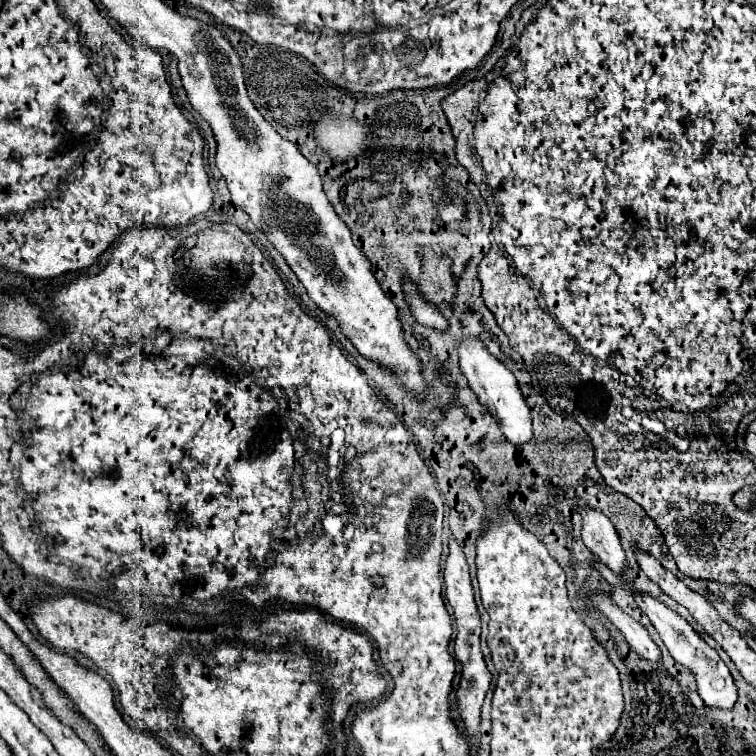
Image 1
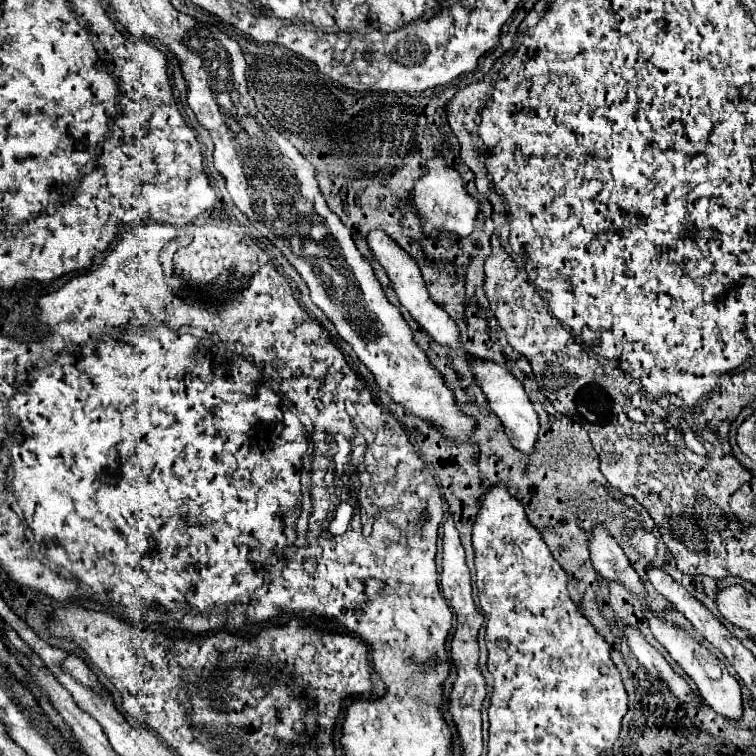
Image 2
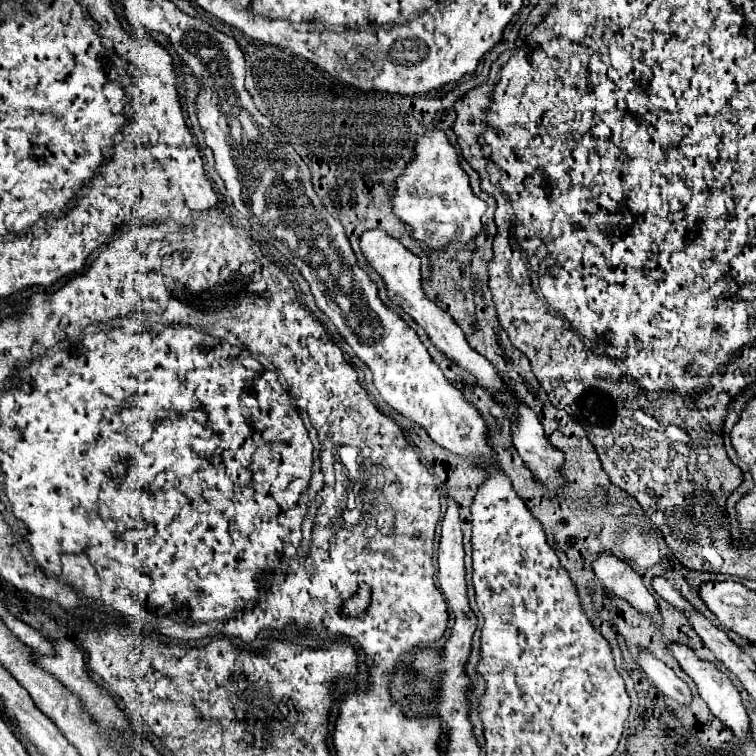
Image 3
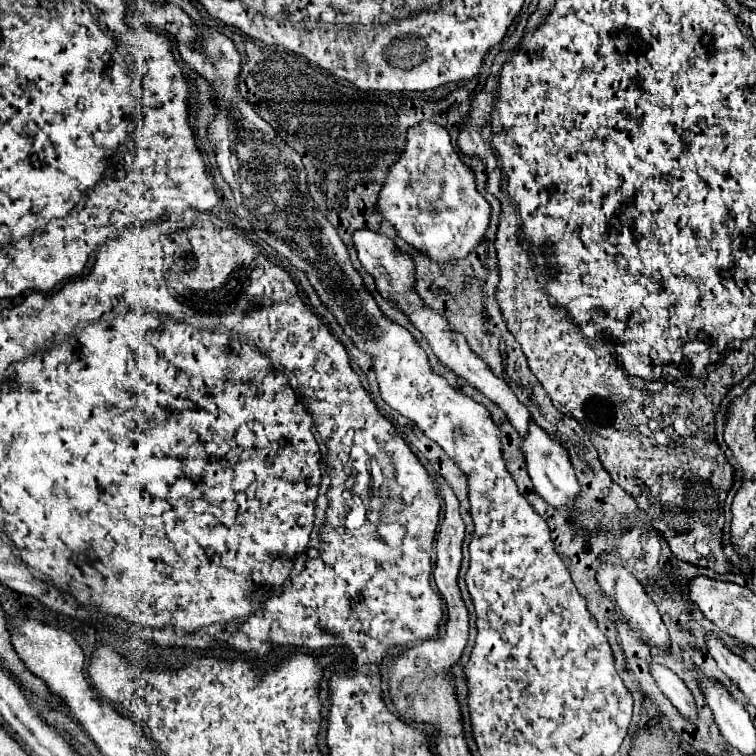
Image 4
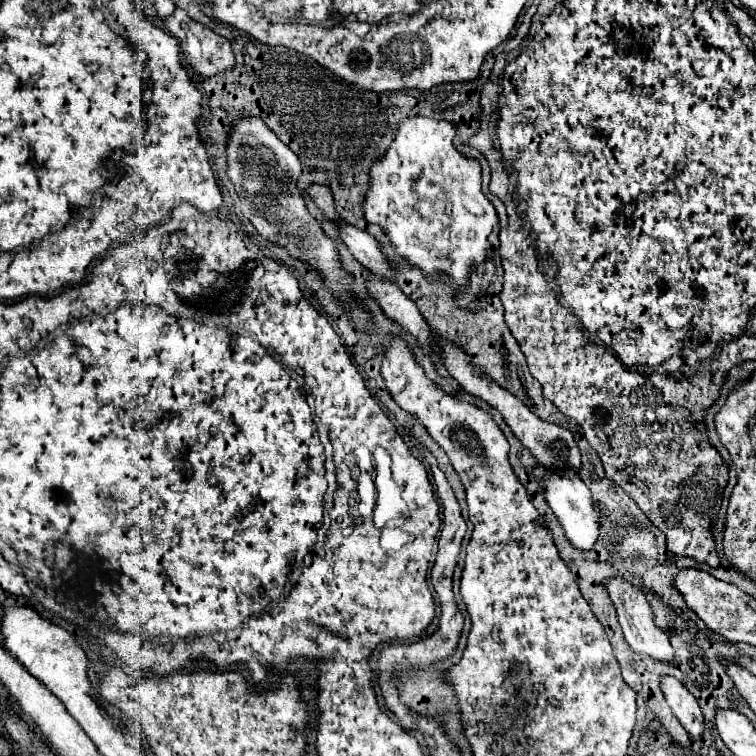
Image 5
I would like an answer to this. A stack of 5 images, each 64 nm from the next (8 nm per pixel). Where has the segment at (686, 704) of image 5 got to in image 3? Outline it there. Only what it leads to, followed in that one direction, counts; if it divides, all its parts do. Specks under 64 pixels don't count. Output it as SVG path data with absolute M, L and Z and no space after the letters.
M642 650L638 656L640 668L646 672L646 676L670 698L674 698L678 704L690 704L692 694L688 684L674 674L672 668L668 668L662 660L652 656L648 650Z

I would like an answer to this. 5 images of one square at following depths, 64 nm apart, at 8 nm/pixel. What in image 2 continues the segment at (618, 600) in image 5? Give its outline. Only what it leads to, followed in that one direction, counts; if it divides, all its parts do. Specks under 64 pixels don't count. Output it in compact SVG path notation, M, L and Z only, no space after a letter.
M596 524L592 528L588 548L592 564L600 576L606 580L620 580L634 594L644 592L644 584L640 582L636 570L630 566L624 550L602 524Z

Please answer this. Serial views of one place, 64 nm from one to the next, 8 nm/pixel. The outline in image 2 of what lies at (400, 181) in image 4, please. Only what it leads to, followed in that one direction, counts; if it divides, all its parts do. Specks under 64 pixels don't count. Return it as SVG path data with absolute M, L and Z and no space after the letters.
M438 154L438 158L434 158L434 160L428 162L428 166L426 166L426 170L424 170L424 176L416 182L416 188L412 190L412 206L414 206L416 210L420 210L422 228L424 228L424 234L426 234L428 238L438 236L440 232L454 232L454 234L458 234L458 236L468 236L468 234L474 230L476 214L478 214L478 210L480 210L478 200L472 198L472 196L464 190L464 184L462 184L460 174L458 174L456 170L448 168L448 166L444 164L444 160L440 158L440 154Z

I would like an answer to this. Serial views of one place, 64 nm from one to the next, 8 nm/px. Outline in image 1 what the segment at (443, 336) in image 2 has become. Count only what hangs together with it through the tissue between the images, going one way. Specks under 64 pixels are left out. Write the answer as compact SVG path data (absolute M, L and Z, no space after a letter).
M404 282L404 294L406 294L406 302L408 302L410 308L412 308L414 318L416 318L420 324L424 324L424 326L428 326L428 328L436 328L436 330L440 330L440 332L448 328L446 318L444 318L430 302L424 300L424 296L418 292L418 288L416 288L414 282Z

